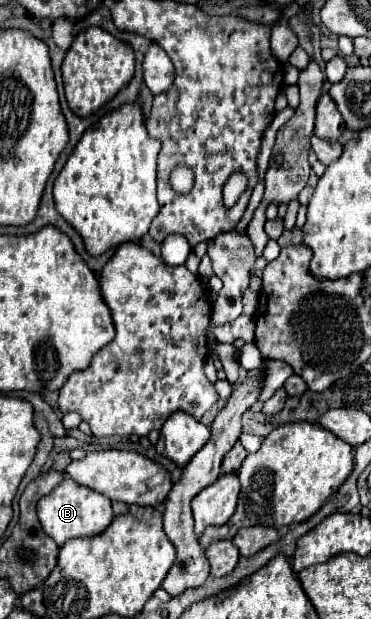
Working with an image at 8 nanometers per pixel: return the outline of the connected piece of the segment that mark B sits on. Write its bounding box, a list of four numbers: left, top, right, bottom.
[37,480,113,546]

